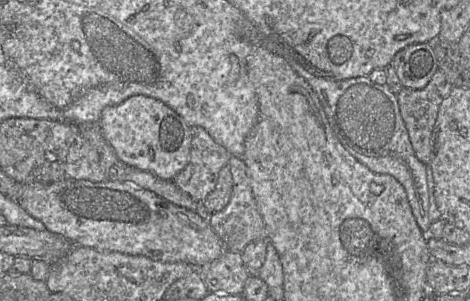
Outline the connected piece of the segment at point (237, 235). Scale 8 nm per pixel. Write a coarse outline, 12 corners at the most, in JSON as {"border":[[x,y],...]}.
{"border":[[241,157],[227,166],[230,200],[206,214],[225,250],[242,253],[267,229]]}

